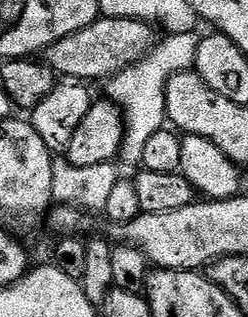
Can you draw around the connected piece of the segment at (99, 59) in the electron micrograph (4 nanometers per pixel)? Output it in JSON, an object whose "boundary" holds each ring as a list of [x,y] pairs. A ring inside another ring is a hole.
{"boundary":[[[99,16],[98,20],[88,27],[72,31],[72,35],[64,35],[64,39],[56,39],[56,43],[46,46],[44,61],[58,77],[71,77],[87,83],[102,83],[130,65],[136,64],[154,48],[154,29],[155,26],[151,22],[140,19]]]}

